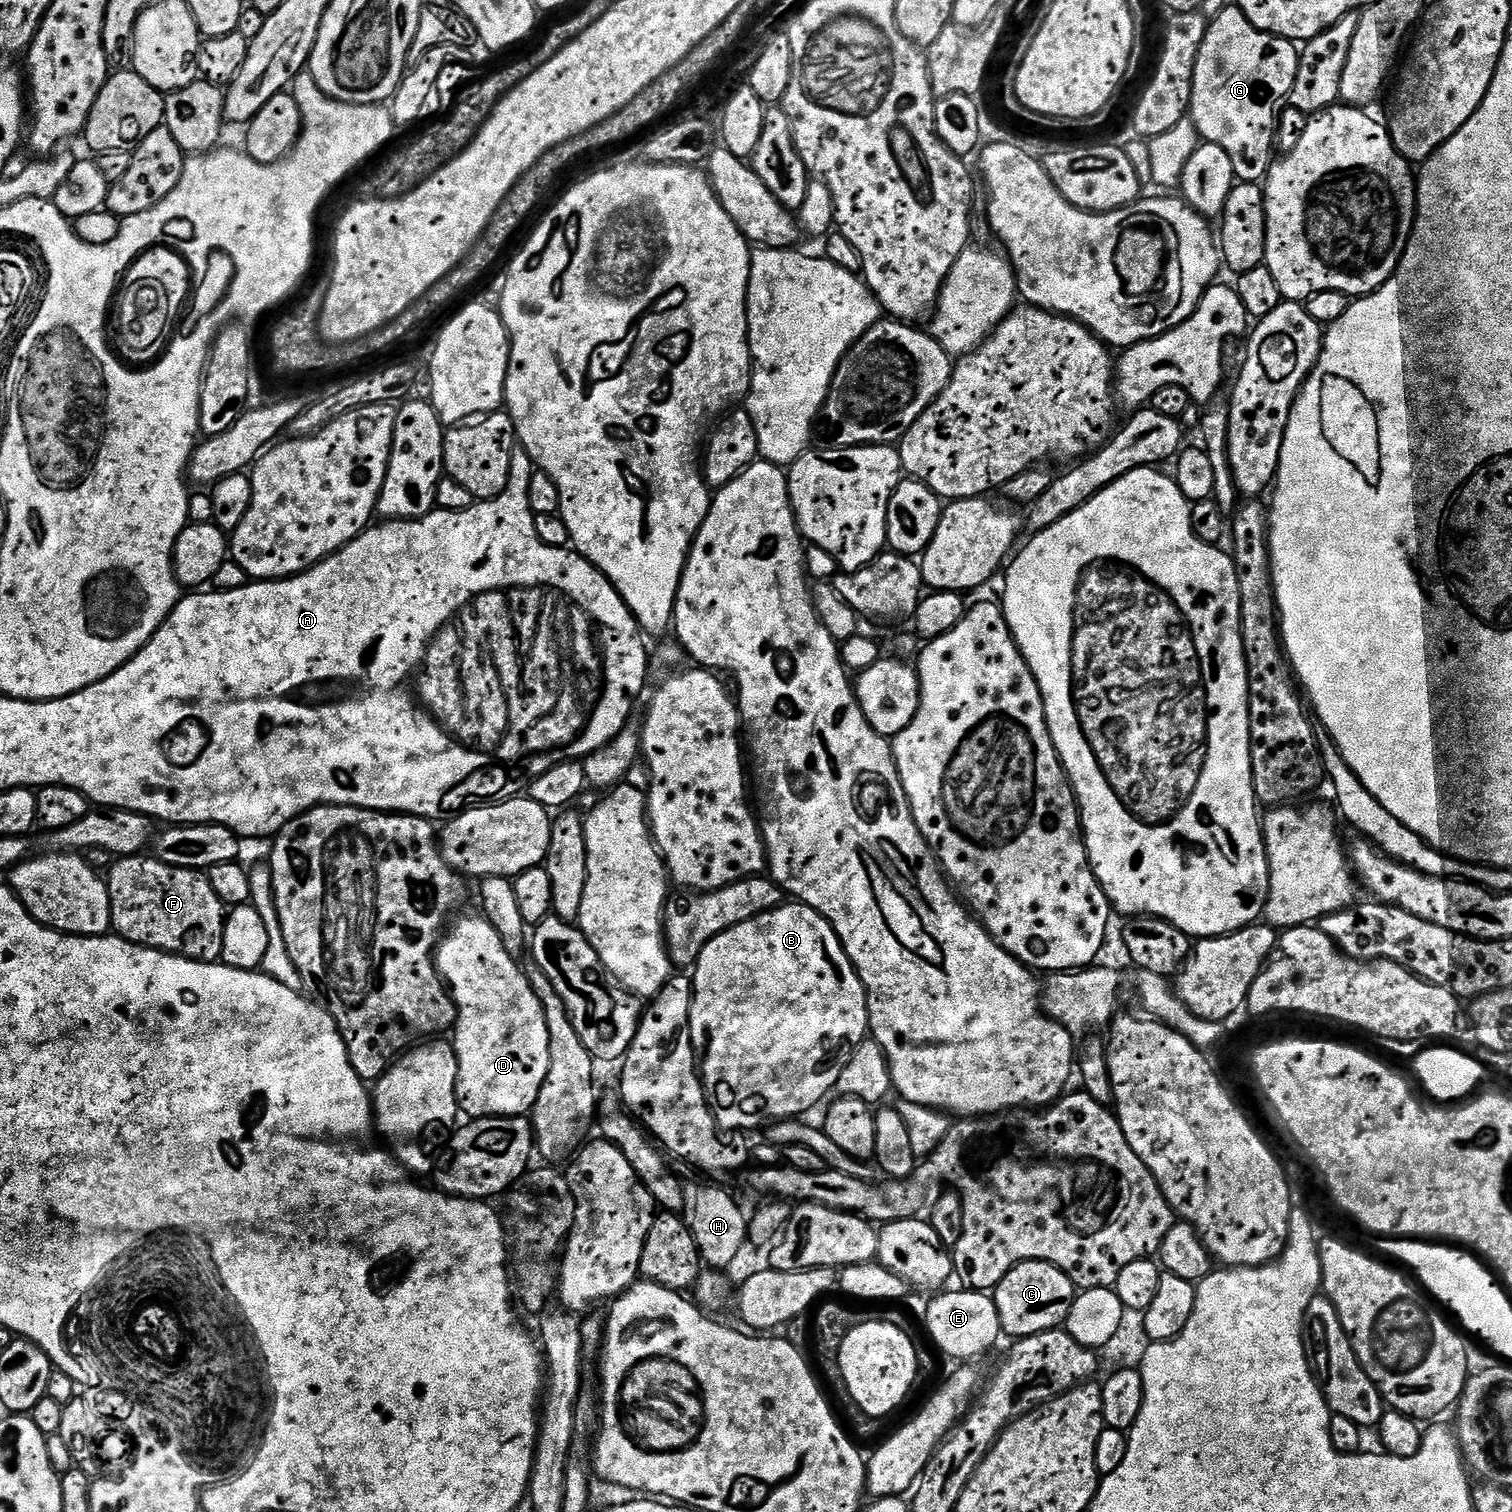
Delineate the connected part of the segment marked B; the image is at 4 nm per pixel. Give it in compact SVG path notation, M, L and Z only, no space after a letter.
M785 902L779 908L750 918L750 922L738 922L738 926L730 926L730 930L710 938L710 942L706 942L706 946L700 951L691 978L692 1009L688 1029L692 1048L700 1055L698 1071L700 1083L704 1086L704 1095L708 1098L717 1124L725 1132L760 1128L764 1123L767 1125L769 1122L803 1117L805 1115L803 1112L810 1111L828 1091L831 1093L835 1089L846 1062L850 1062L856 1047L869 1035L868 995L862 986L860 975L854 970L830 922L810 906L799 902Z

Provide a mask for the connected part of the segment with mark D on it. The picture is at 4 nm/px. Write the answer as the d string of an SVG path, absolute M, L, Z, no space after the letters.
M480 914L464 916L454 924L443 933L440 943L436 945L434 959L436 971L456 1003L456 1022L450 1043L458 1062L456 1102L459 1111L463 1115L465 1112L468 1118L524 1116L531 1113L535 1106L550 1069L550 1033L546 1016L517 957L502 946L498 930L494 930L494 926L490 926L490 922Z

